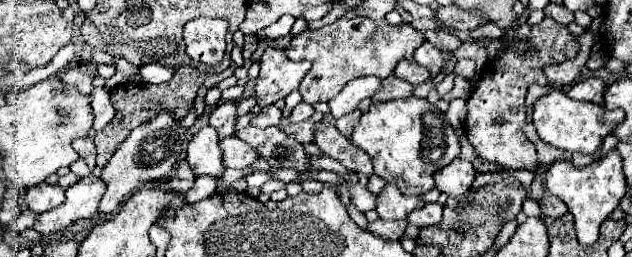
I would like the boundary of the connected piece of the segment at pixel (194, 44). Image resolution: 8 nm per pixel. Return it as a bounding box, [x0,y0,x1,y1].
[183,18,227,66]

